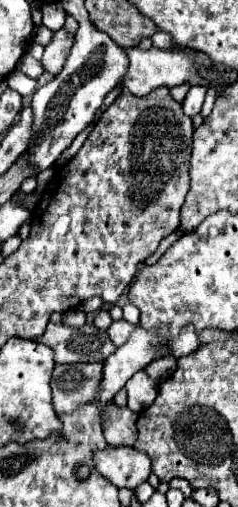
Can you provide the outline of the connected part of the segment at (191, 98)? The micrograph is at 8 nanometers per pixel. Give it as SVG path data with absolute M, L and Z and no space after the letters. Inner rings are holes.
M194 84L186 96L186 100L182 102L184 106L184 114L186 116L196 116L204 104L204 96L206 96L206 86L200 86L200 84Z

